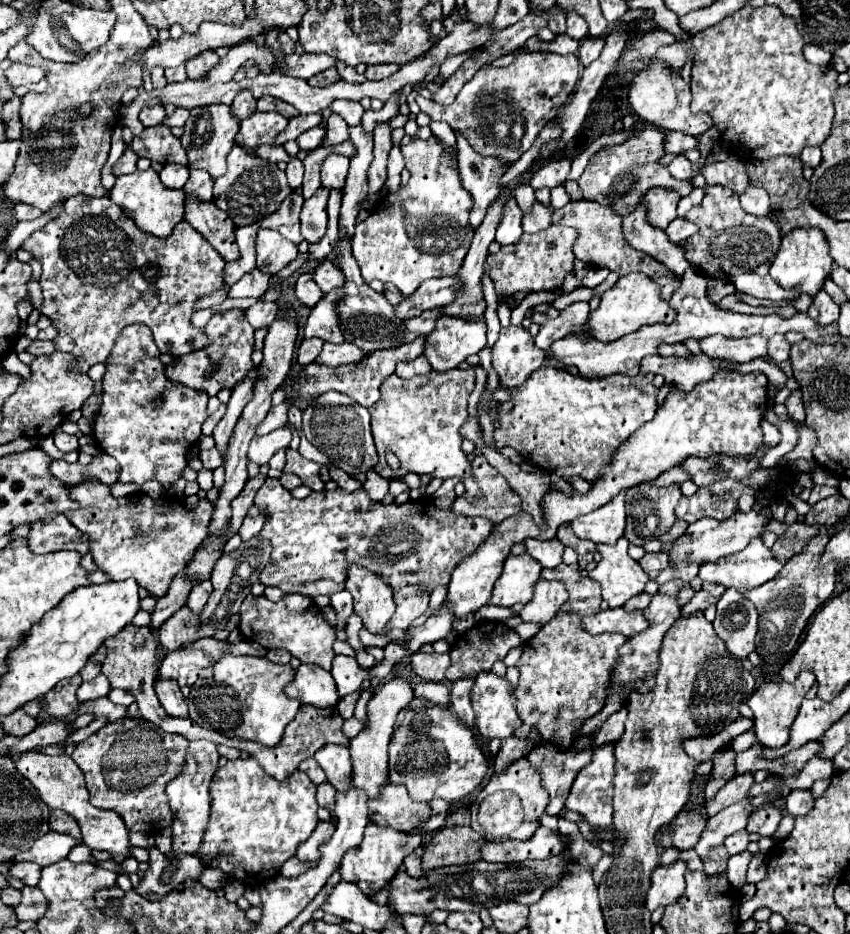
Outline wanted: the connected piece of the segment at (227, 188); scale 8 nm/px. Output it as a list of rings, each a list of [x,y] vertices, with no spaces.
[[[241,146],[231,148],[231,152],[227,154],[227,166],[229,166],[227,174],[221,176],[219,182],[215,182],[213,200],[219,210],[227,212],[235,226],[247,226],[263,220],[267,214],[273,214],[281,206],[287,194],[293,192],[285,172],[279,170],[277,164],[251,156]]]

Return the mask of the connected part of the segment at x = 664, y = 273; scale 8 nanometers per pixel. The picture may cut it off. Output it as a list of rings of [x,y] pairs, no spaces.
[[[579,200],[579,202],[569,202],[563,208],[553,208],[553,206],[545,206],[541,202],[533,202],[531,210],[523,216],[523,232],[533,234],[539,230],[545,230],[551,224],[567,224],[573,226],[579,236],[577,242],[573,246],[573,254],[583,260],[585,264],[591,264],[595,268],[607,268],[611,272],[617,272],[619,276],[625,276],[629,272],[643,272],[647,274],[653,282],[659,284],[663,298],[671,298],[671,294],[679,288],[681,280],[675,278],[675,274],[671,274],[671,270],[667,270],[661,262],[653,260],[651,256],[633,250],[631,246],[627,246],[623,232],[621,232],[621,218],[619,214],[615,214],[615,210],[611,210],[609,206],[599,206],[597,202],[587,202],[587,200]]]

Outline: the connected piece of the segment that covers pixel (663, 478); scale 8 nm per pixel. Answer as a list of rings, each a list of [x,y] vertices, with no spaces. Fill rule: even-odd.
[[[671,468],[671,470],[663,472],[657,480],[653,480],[653,484],[655,486],[669,486],[669,484],[681,484],[685,480],[691,480],[691,478],[687,478],[681,468]]]

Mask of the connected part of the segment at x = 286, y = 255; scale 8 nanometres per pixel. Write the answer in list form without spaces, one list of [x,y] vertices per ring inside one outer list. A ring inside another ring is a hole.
[[[259,228],[255,250],[257,250],[257,268],[267,274],[277,274],[299,254],[297,246],[291,240],[283,238],[277,230],[271,228]]]

